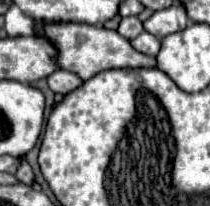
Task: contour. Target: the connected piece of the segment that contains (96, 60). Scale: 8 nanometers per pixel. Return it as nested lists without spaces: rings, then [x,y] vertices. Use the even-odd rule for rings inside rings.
[[[42,24],[38,28],[58,48],[58,66],[78,74],[82,80],[112,68],[156,68],[154,56],[146,56],[134,50],[130,42],[116,30],[106,30],[90,24]]]

